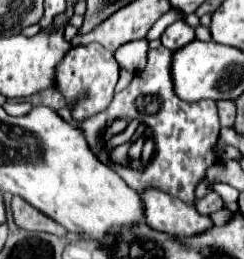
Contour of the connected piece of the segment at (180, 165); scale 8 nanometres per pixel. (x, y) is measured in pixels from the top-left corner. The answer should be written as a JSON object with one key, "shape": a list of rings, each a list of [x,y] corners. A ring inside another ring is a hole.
{"shape":[[[165,47],[149,49],[147,67],[133,77],[131,85],[115,93],[111,105],[103,113],[89,117],[87,121],[79,123],[79,127],[85,131],[87,143],[99,157],[99,161],[109,165],[139,195],[143,195],[147,189],[161,189],[175,199],[193,203],[195,189],[205,179],[205,171],[219,159],[215,153],[215,143],[219,139],[219,117],[215,101],[185,103],[175,95],[171,83],[171,55],[173,53]],[[115,119],[135,119],[145,125],[145,135],[155,143],[149,163],[141,165],[135,161],[133,165],[119,165],[111,159],[111,153],[107,153],[103,147],[103,135],[109,123],[113,123]]]}

